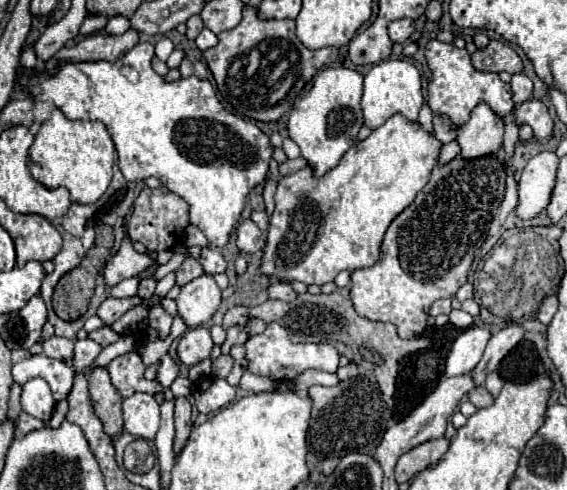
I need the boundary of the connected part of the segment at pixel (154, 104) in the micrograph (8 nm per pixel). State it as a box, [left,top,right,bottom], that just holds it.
[20,42,274,248]

